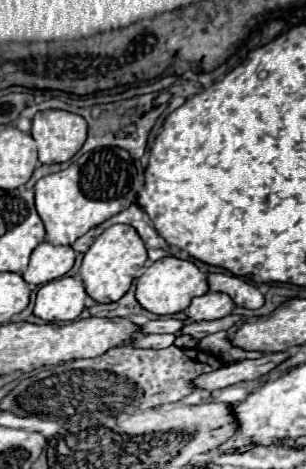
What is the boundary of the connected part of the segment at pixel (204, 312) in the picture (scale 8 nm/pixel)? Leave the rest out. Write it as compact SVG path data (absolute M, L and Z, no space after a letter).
M207 292L199 298L191 300L191 306L185 310L187 318L193 322L203 322L203 320L217 320L227 314L231 314L235 308L233 300L227 294L221 292Z

